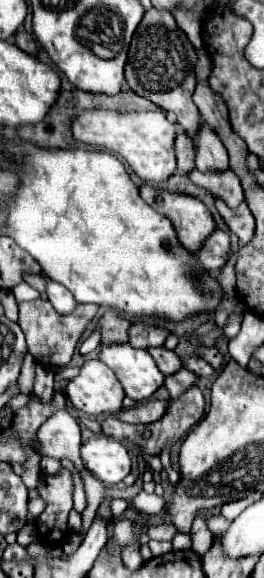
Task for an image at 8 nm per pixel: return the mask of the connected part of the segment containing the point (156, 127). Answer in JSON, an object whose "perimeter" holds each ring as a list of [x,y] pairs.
{"perimeter":[[[86,110],[78,114],[72,124],[72,134],[76,140],[122,156],[136,172],[136,176],[140,176],[148,184],[166,182],[176,172],[176,132],[176,124],[172,124],[162,112],[118,114],[110,110]]]}

